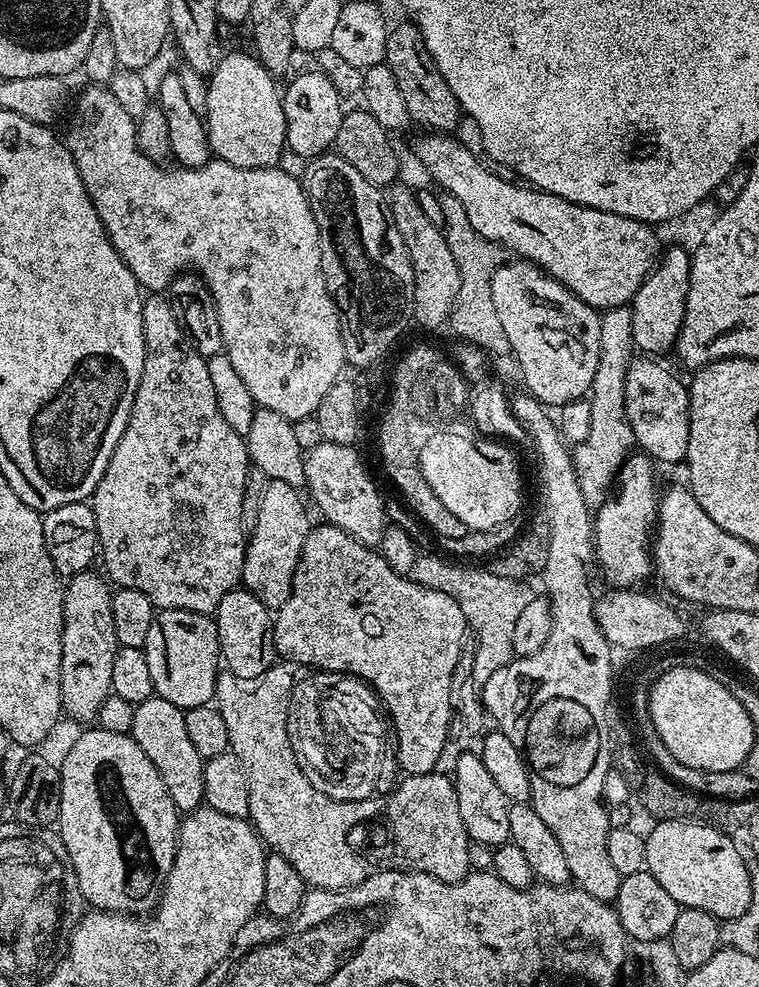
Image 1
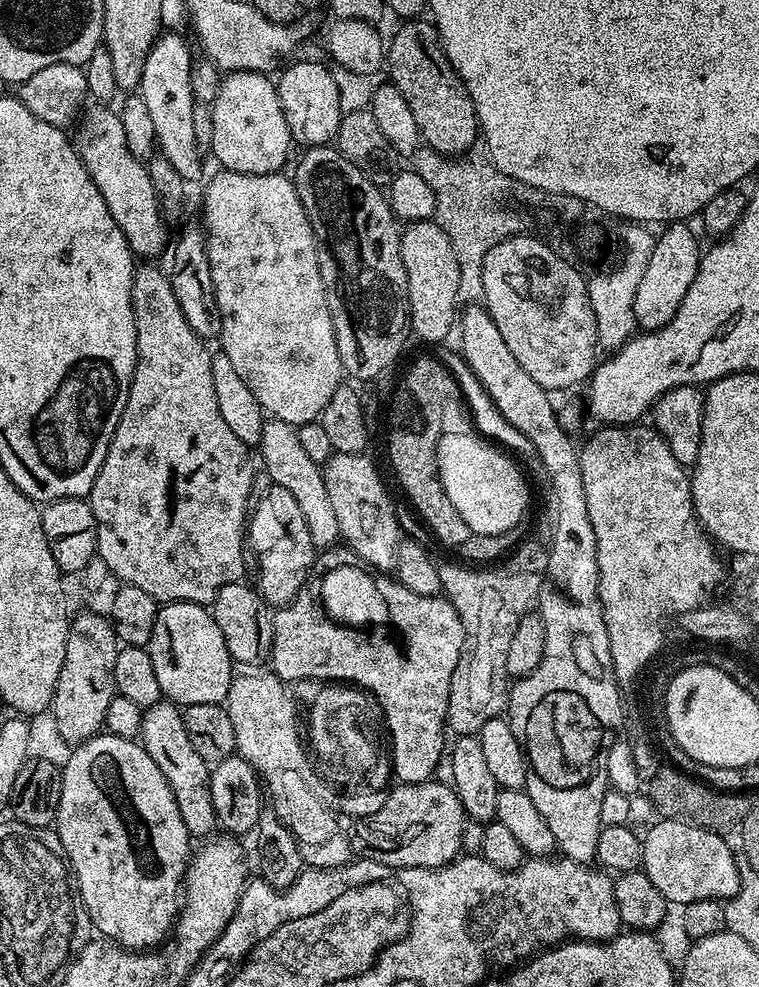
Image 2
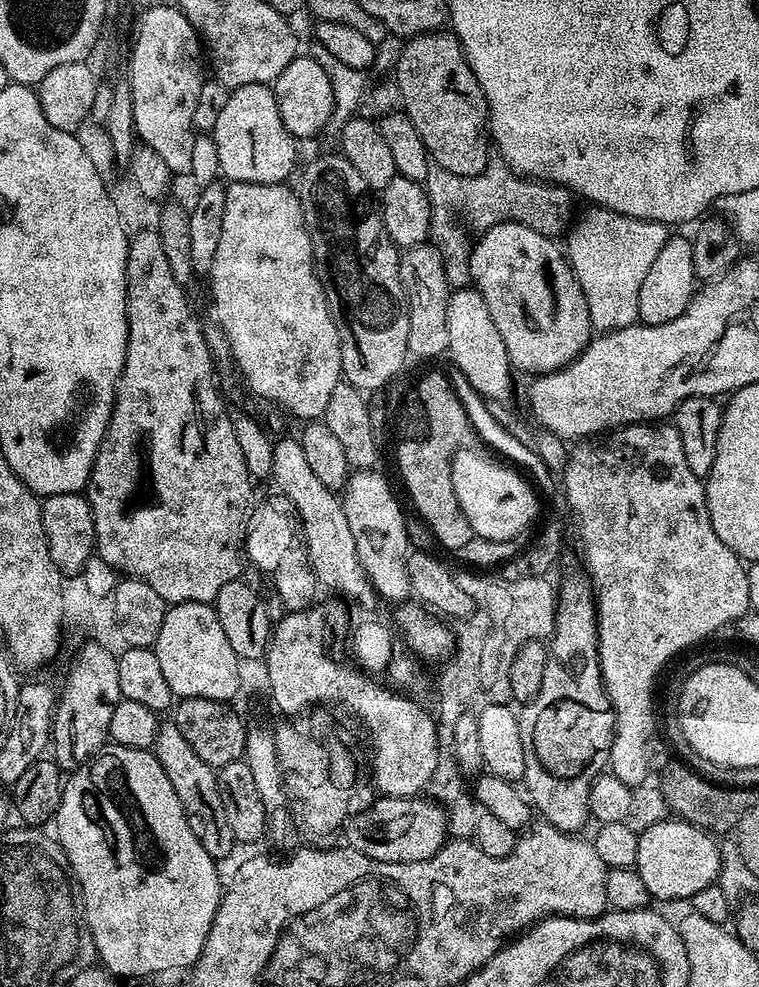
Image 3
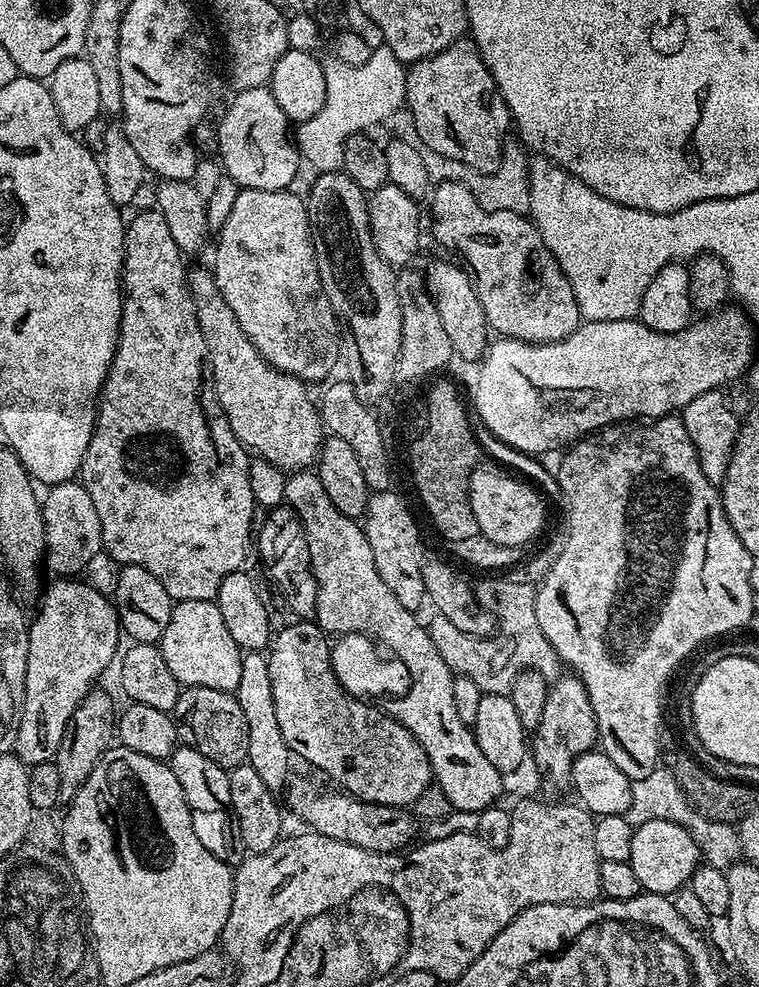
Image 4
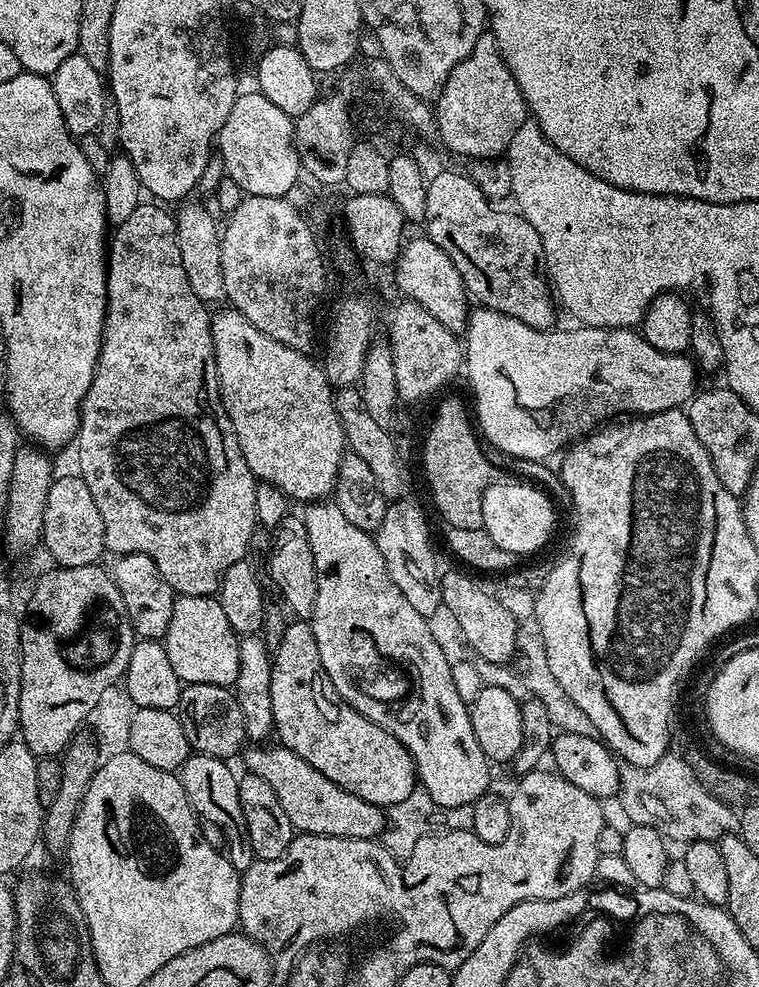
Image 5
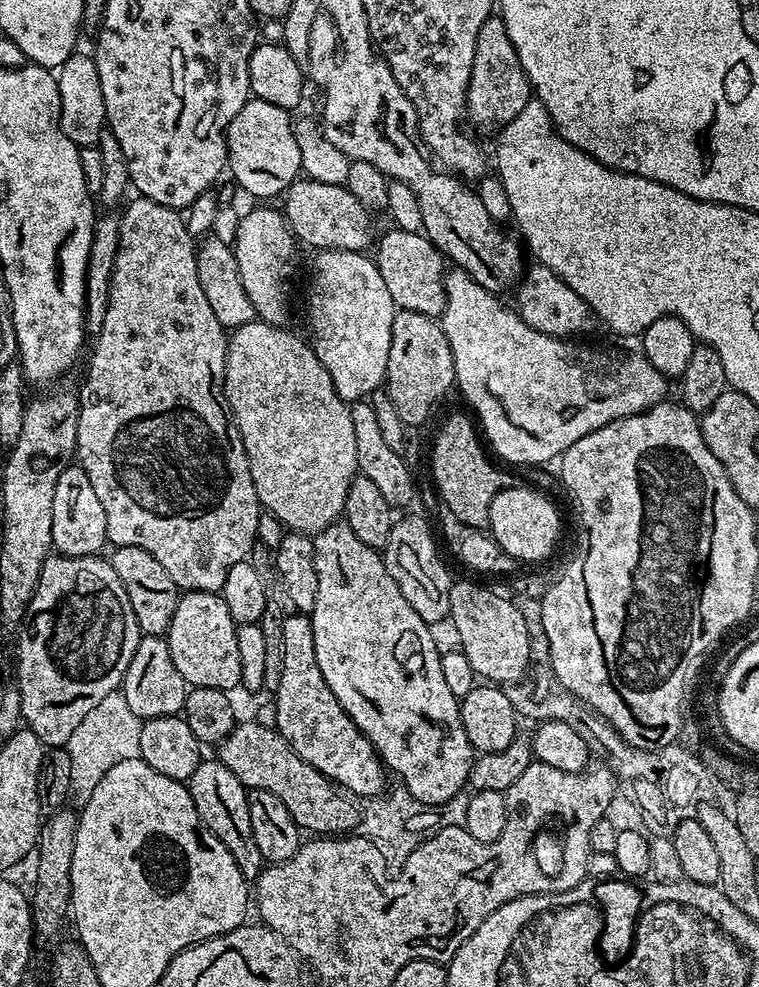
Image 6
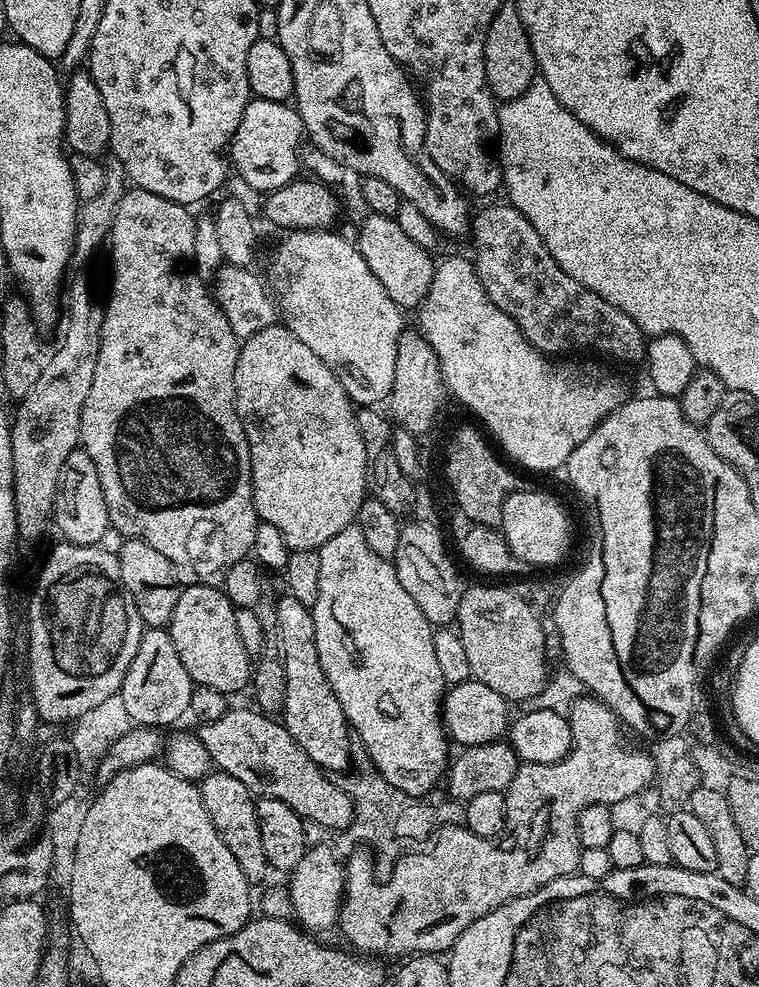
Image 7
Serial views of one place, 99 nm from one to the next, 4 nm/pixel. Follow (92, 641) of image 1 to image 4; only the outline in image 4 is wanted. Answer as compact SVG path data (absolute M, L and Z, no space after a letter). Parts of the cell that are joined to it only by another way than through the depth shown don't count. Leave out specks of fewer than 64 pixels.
M101 690L88 692L78 710L74 710L66 734L62 734L62 742L54 757L54 763L58 766L58 779L62 781L58 786L62 790L61 801L70 802L76 797L82 782L90 778L96 763L113 747L117 719L117 705Z

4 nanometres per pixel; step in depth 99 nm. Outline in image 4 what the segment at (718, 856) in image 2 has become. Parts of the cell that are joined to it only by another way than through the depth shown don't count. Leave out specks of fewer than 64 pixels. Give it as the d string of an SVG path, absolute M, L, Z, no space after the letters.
M651 820L635 825L634 842L630 842L628 863L634 866L634 875L638 878L644 892L653 892L656 896L671 897L691 881L694 870L701 863L700 848L687 828L665 820Z

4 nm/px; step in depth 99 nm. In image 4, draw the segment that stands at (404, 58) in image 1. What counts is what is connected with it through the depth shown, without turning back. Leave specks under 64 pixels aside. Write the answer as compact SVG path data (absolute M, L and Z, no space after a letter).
M471 38L458 39L446 50L411 65L405 78L405 98L423 147L454 158L454 162L466 162L482 173L499 166L504 139L513 127L512 115Z

